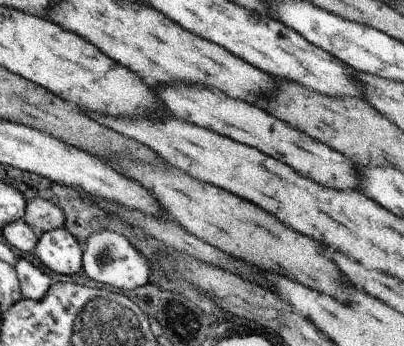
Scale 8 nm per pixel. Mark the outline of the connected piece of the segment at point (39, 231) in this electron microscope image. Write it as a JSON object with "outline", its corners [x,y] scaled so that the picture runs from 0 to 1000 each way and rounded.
{"outline":[[[79,575],[69,587],[57,636],[97,688],[114,668],[153,653],[161,642],[161,616],[114,575]]]}

